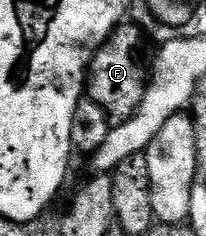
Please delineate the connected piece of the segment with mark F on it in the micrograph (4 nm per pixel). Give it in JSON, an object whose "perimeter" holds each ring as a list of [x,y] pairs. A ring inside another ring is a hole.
{"perimeter":[[[121,23],[108,36],[107,41],[92,54],[86,74],[86,95],[94,103],[98,103],[98,107],[102,107],[102,111],[106,111],[109,121],[113,123],[129,121],[138,111],[138,107],[144,98],[144,92],[148,90],[150,73],[146,68],[146,61],[144,65],[144,41],[146,42],[146,37],[139,25],[135,23]]]}

